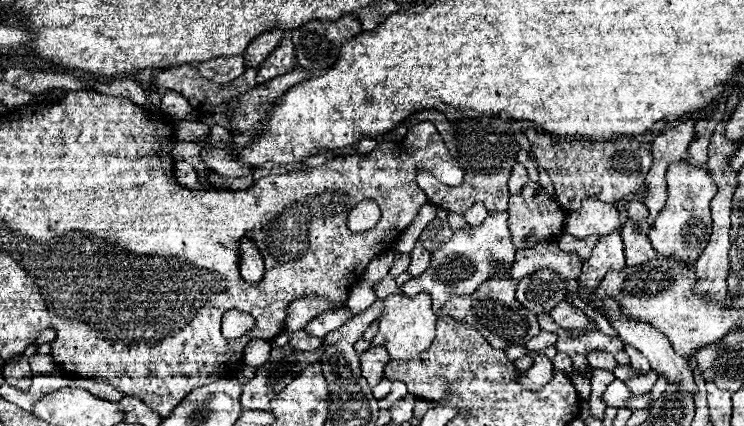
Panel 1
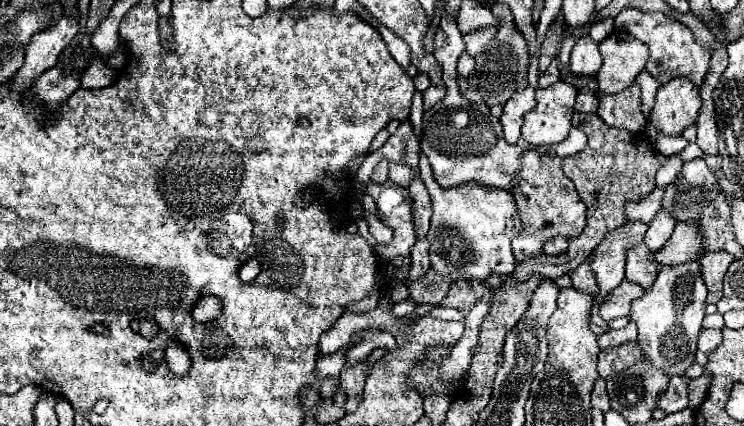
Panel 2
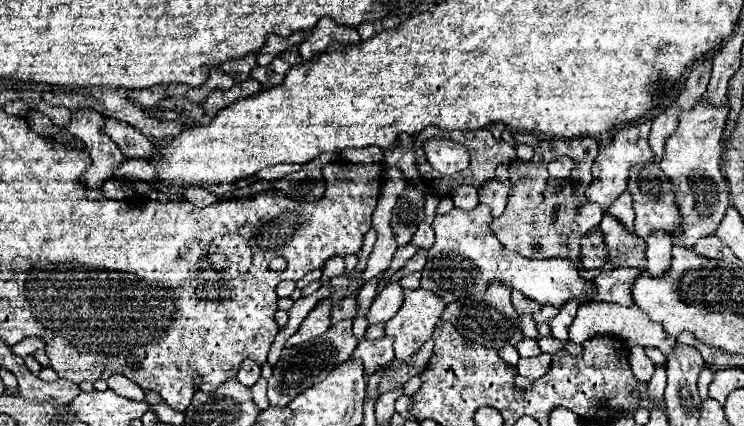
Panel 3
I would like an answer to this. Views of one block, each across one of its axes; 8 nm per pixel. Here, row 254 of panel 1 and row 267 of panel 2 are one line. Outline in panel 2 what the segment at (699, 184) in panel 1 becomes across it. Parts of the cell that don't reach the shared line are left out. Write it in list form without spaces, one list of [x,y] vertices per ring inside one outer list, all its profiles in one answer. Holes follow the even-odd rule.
[[[700,262],[680,266],[662,266],[658,278],[642,298],[632,302],[630,318],[638,326],[636,344],[654,368],[668,376],[682,376],[694,364],[696,342],[706,308],[706,286],[700,276]]]

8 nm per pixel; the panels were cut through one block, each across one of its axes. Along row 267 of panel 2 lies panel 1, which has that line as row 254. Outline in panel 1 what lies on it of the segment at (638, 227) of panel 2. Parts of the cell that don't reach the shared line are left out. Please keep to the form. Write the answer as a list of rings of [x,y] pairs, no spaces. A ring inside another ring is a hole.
[[[612,232],[598,240],[598,244],[592,250],[592,256],[582,266],[582,276],[578,278],[578,282],[586,288],[596,288],[606,276],[606,272],[624,268],[626,260],[624,260],[622,236],[620,232]]]

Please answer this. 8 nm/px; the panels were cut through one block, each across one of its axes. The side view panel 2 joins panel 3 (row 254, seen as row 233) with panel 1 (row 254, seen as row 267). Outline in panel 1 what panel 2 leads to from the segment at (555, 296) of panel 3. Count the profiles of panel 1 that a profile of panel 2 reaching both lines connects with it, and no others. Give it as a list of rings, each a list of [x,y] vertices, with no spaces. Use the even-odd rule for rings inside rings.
[[[492,212],[480,226],[466,224],[462,230],[456,230],[448,242],[442,242],[440,248],[432,254],[432,262],[424,276],[408,280],[402,286],[404,296],[416,296],[420,292],[428,292],[432,296],[432,310],[440,310],[448,298],[472,294],[482,282],[490,280],[494,274],[504,274],[504,278],[512,278],[508,272],[514,264],[514,244],[510,240],[508,230],[508,214]]]

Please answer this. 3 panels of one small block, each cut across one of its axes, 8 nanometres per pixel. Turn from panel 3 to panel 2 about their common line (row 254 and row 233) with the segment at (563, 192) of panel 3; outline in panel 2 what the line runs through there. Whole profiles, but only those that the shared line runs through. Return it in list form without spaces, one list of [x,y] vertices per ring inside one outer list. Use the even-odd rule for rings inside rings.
[[[526,152],[522,162],[524,168],[516,176],[516,188],[510,190],[524,224],[524,232],[512,240],[512,252],[518,262],[530,256],[540,256],[542,246],[556,236],[576,238],[586,226],[586,204],[580,200],[572,180],[564,176],[562,160],[544,158],[538,152]]]

